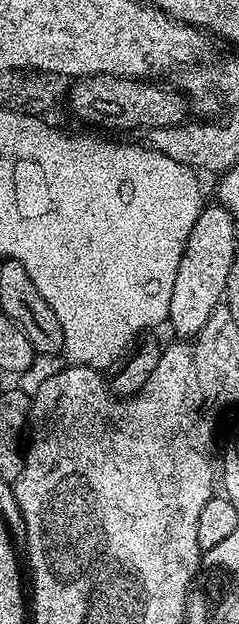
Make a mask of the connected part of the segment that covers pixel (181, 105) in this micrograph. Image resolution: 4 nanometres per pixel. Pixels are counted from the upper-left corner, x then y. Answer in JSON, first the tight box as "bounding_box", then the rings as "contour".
{"bounding_box":[69,73,189,131],"contour":[[[108,73],[93,75],[92,77],[78,78],[70,86],[69,104],[71,103],[71,113],[79,121],[84,121],[87,125],[96,125],[99,129],[139,129],[150,131],[169,127],[170,125],[182,125],[188,120],[189,106],[187,98],[182,92],[166,89],[163,83],[152,83],[147,79],[132,79],[129,77],[114,77]]]}

